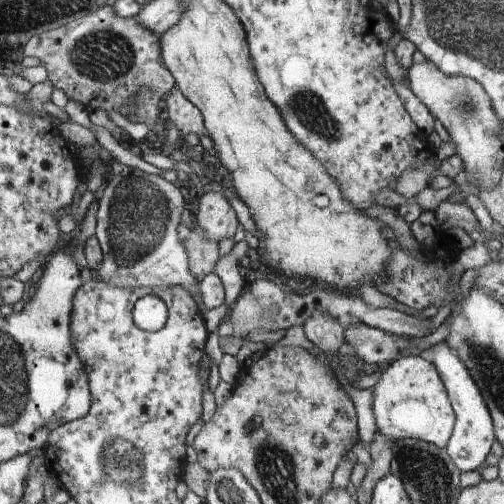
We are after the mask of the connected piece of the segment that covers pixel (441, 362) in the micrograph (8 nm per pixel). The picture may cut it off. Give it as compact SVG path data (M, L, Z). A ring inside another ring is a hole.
M441 341L432 346L427 351L428 360L437 366L442 380L452 398L453 411L455 412L455 424L453 433L447 444L448 456L461 472L470 472L480 468L486 462L486 456L494 444L494 430L492 430L492 418L490 410L482 398L482 394L468 368L460 357L449 347L445 341Z

